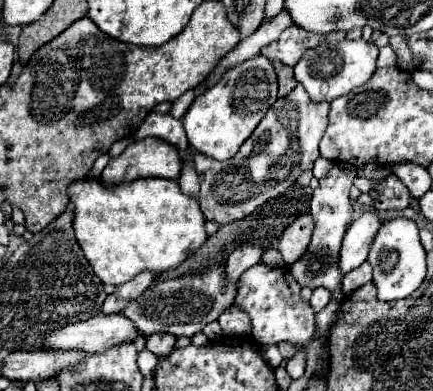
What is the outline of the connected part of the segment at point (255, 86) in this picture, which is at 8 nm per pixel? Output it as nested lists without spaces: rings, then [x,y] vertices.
[[[263,55],[247,59],[227,71],[217,85],[199,95],[183,117],[183,125],[193,151],[225,161],[233,157],[247,137],[255,131],[269,107],[277,99],[277,75],[271,61]]]

